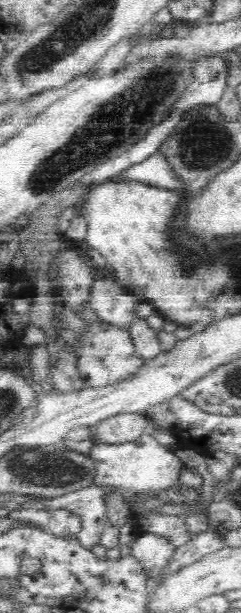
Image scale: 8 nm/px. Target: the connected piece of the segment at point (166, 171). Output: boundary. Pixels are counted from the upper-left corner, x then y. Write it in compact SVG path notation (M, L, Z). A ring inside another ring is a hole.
M160 151L147 158L144 162L131 166L127 171L114 177L139 180L158 188L181 192L180 184L178 180L174 180L174 173L173 170L170 170L169 162L162 158Z

